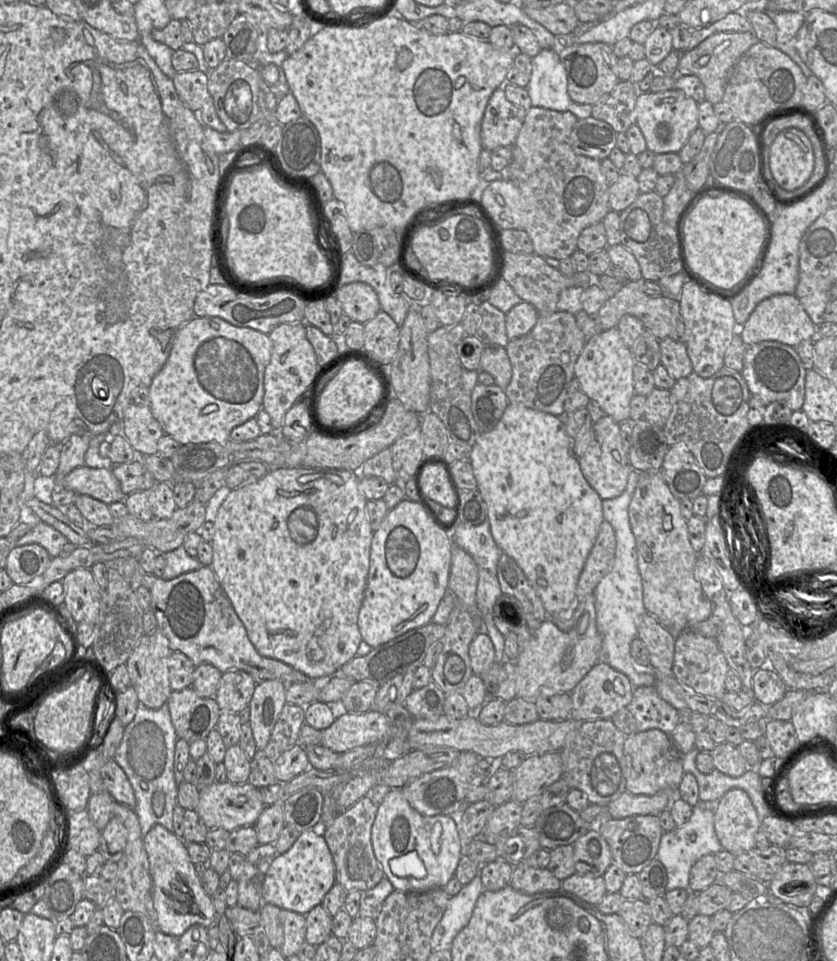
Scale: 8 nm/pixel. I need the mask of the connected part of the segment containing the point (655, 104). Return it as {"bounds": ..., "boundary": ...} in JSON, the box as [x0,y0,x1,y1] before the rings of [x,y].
{"bounds":[636,88,699,154],"boundary":[[[677,88],[656,93],[638,93],[636,124],[641,129],[649,150],[655,154],[679,153],[689,136],[699,127],[698,103]]]}

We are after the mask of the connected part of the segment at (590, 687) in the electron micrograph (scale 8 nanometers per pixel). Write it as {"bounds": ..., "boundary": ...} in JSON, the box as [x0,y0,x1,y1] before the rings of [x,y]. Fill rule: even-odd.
{"bounds":[569,662,634,722],"boundary":[[[598,662],[569,693],[572,700],[570,718],[579,722],[611,720],[614,714],[627,708],[632,700],[634,688],[627,676],[607,664]]]}

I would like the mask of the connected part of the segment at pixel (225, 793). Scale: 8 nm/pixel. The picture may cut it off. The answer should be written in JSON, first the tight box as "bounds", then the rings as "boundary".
{"bounds":[195,781,265,832],"boundary":[[[226,781],[214,782],[205,788],[200,788],[195,811],[208,829],[218,828],[231,832],[244,826],[254,825],[265,807],[259,788],[248,782]]]}

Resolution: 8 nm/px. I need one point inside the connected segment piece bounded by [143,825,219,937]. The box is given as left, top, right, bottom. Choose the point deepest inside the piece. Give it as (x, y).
(180, 900)

